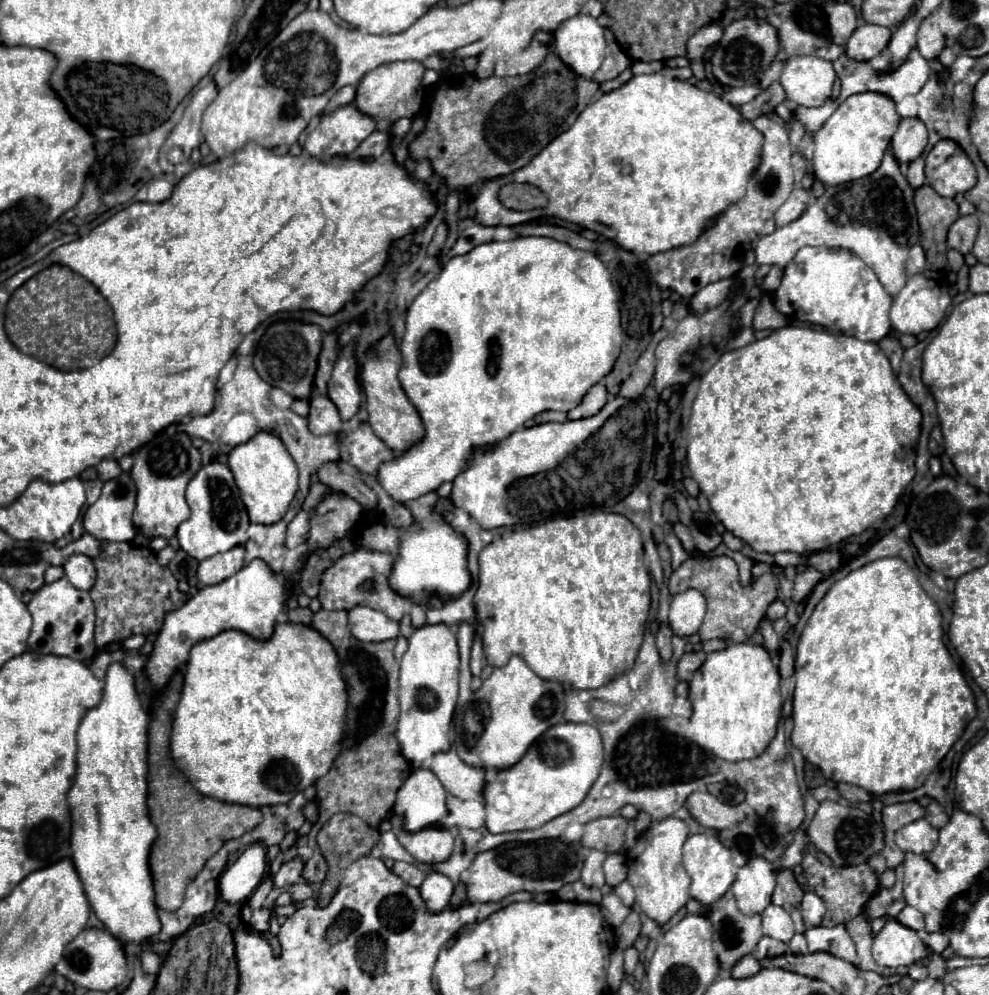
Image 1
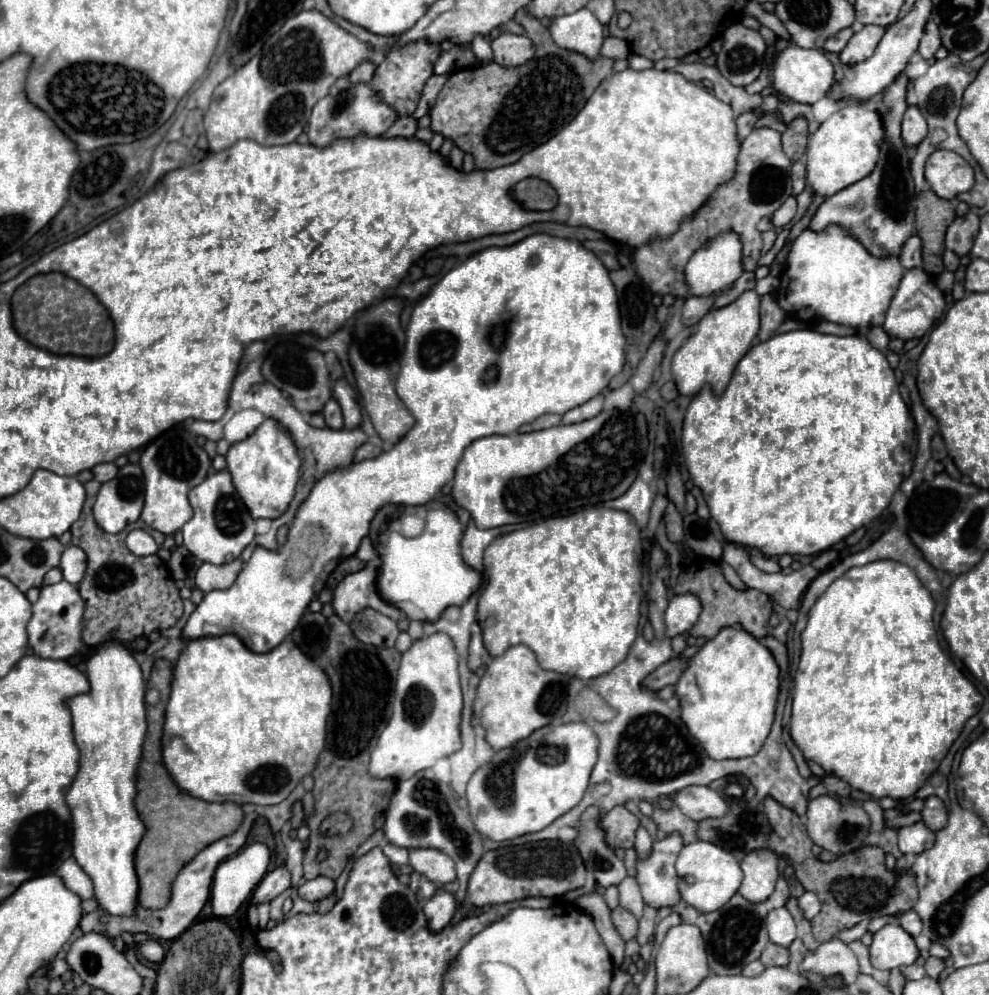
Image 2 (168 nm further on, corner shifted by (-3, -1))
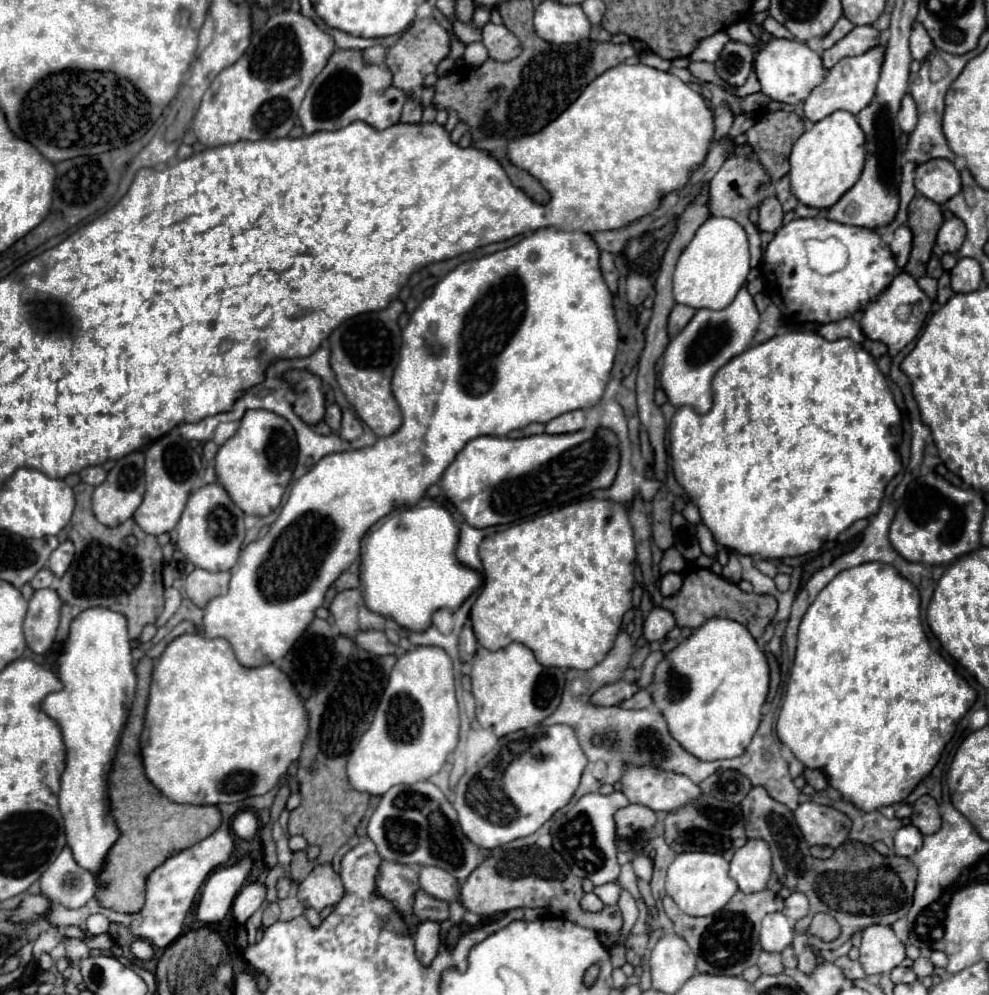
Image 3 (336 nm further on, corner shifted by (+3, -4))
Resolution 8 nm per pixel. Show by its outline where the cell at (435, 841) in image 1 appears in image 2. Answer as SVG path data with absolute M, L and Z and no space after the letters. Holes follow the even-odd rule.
M435 848L409 850L409 866L437 884L447 884L455 880L455 862L451 862L447 854Z

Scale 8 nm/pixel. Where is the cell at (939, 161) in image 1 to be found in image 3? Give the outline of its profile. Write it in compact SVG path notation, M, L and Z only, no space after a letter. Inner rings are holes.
M929 159L915 171L915 189L935 203L945 203L961 191L961 177L951 161Z

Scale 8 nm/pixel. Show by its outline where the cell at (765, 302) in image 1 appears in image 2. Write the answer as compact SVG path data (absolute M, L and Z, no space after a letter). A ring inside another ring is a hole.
M761 296L761 328L759 328L759 340L767 340L785 320L785 312L779 308L779 304L773 300L773 296Z

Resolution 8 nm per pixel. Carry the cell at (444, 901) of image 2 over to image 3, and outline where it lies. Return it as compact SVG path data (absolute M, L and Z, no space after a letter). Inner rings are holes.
M433 921L419 923L419 929L413 939L415 939L415 953L419 963L429 967L439 951L439 925Z

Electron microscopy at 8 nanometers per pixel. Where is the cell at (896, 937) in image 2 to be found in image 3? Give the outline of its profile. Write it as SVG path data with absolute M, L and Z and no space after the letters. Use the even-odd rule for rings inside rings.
M871 925L863 931L859 947L859 963L867 975L889 973L905 959L905 945L897 941L887 925Z

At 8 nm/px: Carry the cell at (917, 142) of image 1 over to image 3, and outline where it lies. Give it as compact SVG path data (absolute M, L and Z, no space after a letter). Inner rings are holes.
M905 95L903 101L901 101L901 109L899 109L899 125L905 133L911 133L917 125L917 107L915 107L915 101L911 95Z

